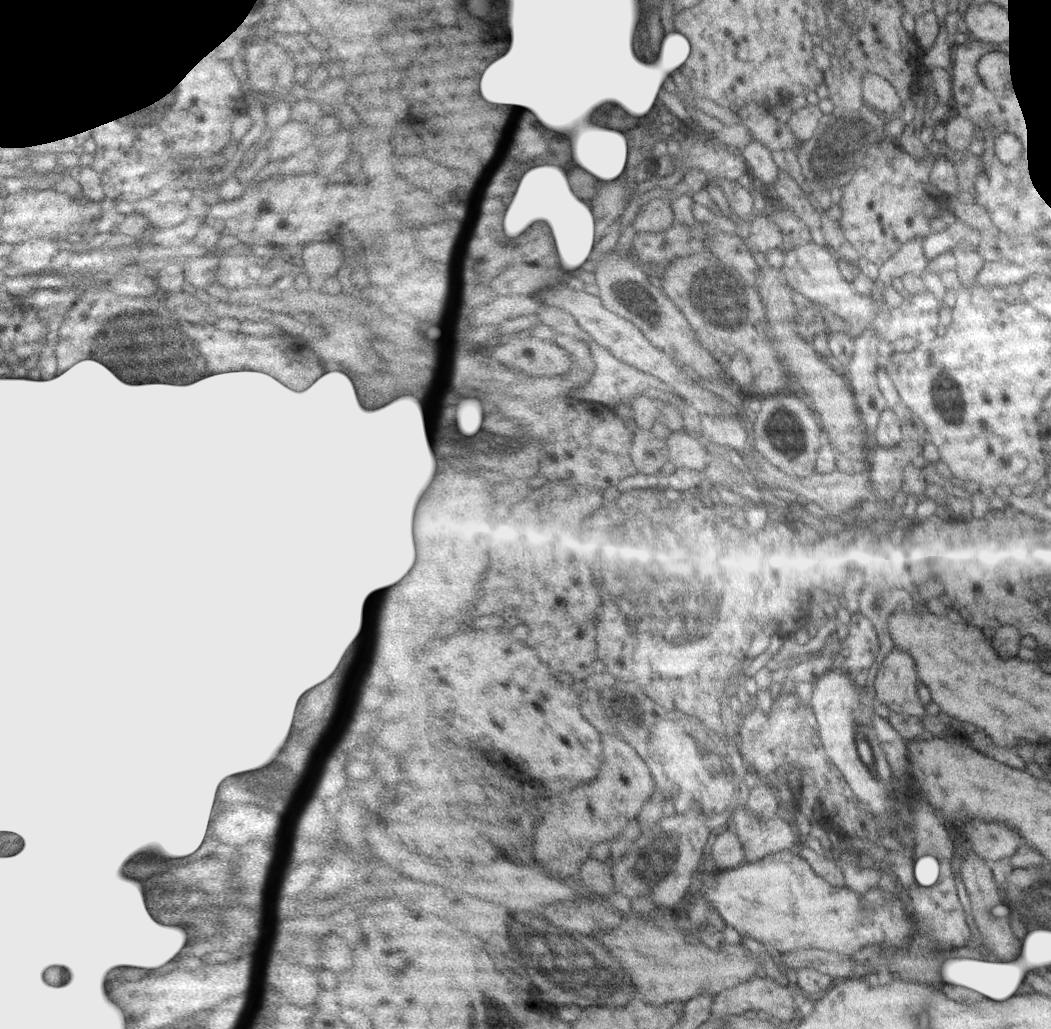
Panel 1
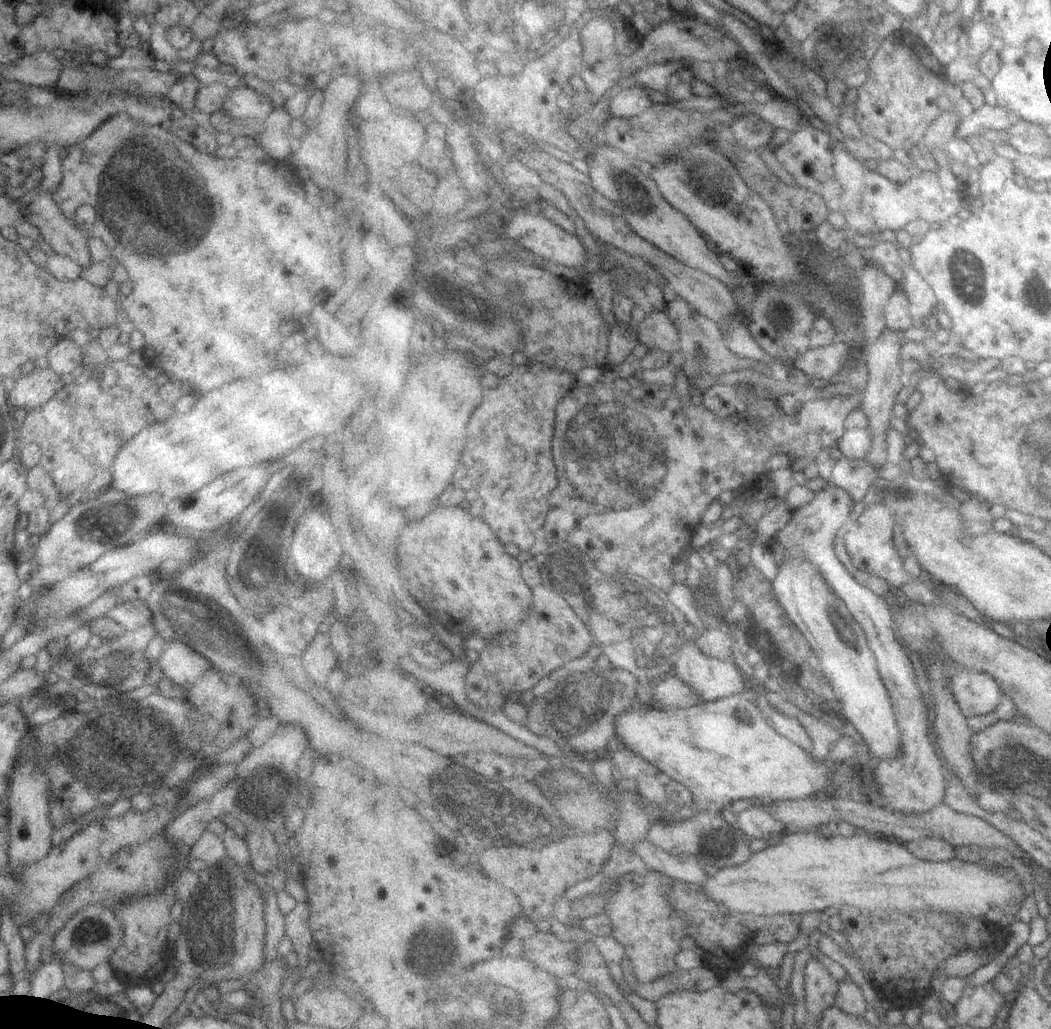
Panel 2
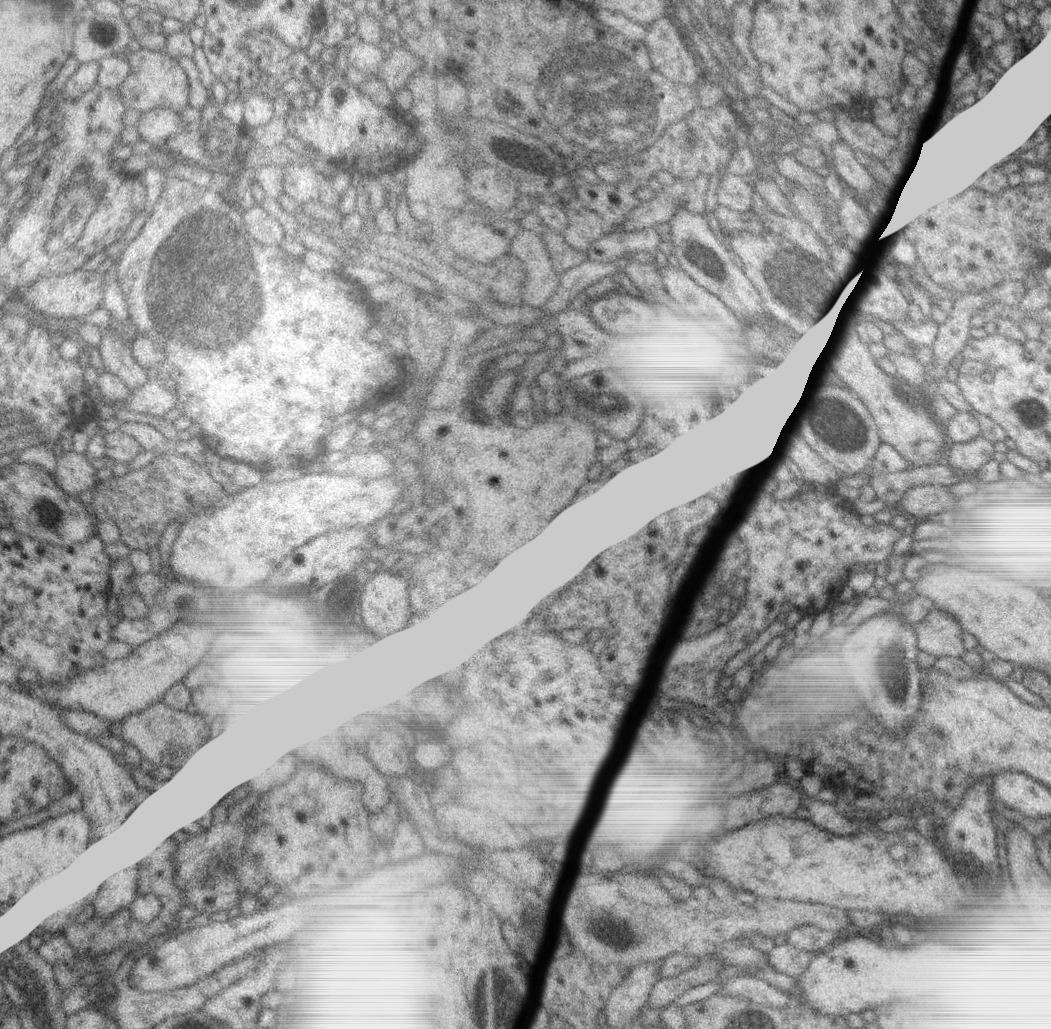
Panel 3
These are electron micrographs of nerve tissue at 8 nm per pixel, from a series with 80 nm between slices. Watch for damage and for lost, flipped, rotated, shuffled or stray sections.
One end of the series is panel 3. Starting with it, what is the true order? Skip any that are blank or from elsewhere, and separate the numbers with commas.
3, 1, 2

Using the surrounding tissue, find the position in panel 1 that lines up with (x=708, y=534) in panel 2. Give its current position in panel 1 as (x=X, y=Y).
(x=755, y=670)

